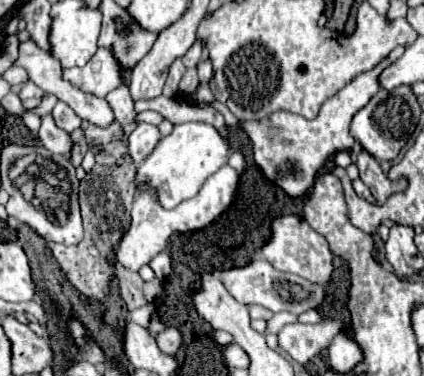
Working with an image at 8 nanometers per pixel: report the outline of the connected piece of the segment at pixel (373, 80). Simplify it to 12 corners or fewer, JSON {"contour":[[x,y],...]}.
{"contour":[[380,71],[330,97],[320,115],[276,111],[240,121],[254,163],[298,199],[328,157],[350,151],[350,121],[374,93]]}

